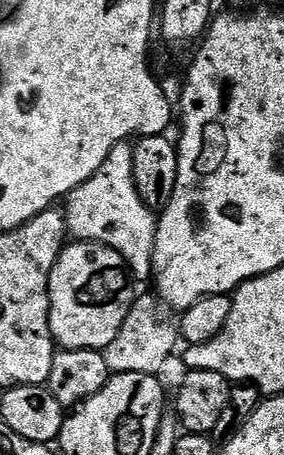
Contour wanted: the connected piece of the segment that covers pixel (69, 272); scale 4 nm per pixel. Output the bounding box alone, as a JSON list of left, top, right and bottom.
[50,240,136,351]

